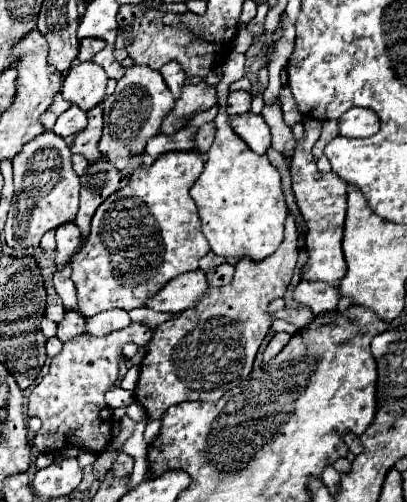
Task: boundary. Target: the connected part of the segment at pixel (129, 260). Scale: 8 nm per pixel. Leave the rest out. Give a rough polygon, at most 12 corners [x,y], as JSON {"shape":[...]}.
{"shape":[[196,149],[138,167],[72,257],[78,309],[146,307],[210,251]]}

